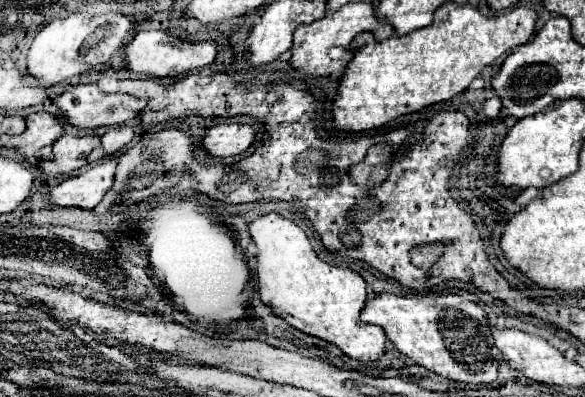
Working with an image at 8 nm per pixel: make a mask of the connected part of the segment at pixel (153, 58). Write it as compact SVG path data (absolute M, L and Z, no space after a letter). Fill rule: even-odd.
M141 31L133 37L133 41L125 47L123 59L125 59L125 69L131 73L141 73L149 77L179 77L187 75L193 69L209 65L217 55L217 43L207 41L207 43L189 43L175 39L163 31Z

